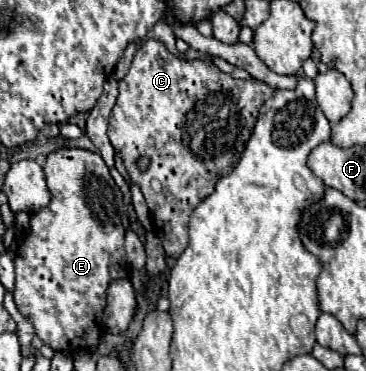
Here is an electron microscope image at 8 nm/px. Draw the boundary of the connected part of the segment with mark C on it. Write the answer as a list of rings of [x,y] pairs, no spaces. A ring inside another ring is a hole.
[[[150,38],[138,48],[128,74],[120,80],[120,94],[110,114],[108,138],[112,146],[122,152],[124,166],[132,182],[142,190],[154,226],[164,236],[160,240],[168,256],[178,258],[184,252],[188,244],[188,218],[192,210],[214,190],[218,178],[228,174],[238,162],[244,142],[252,134],[256,114],[264,100],[268,100],[272,94],[274,88],[262,80],[236,80],[230,74],[220,72],[210,60],[184,60],[174,56],[160,40]],[[140,156],[150,158],[150,168],[146,172],[138,170],[136,166]]]

